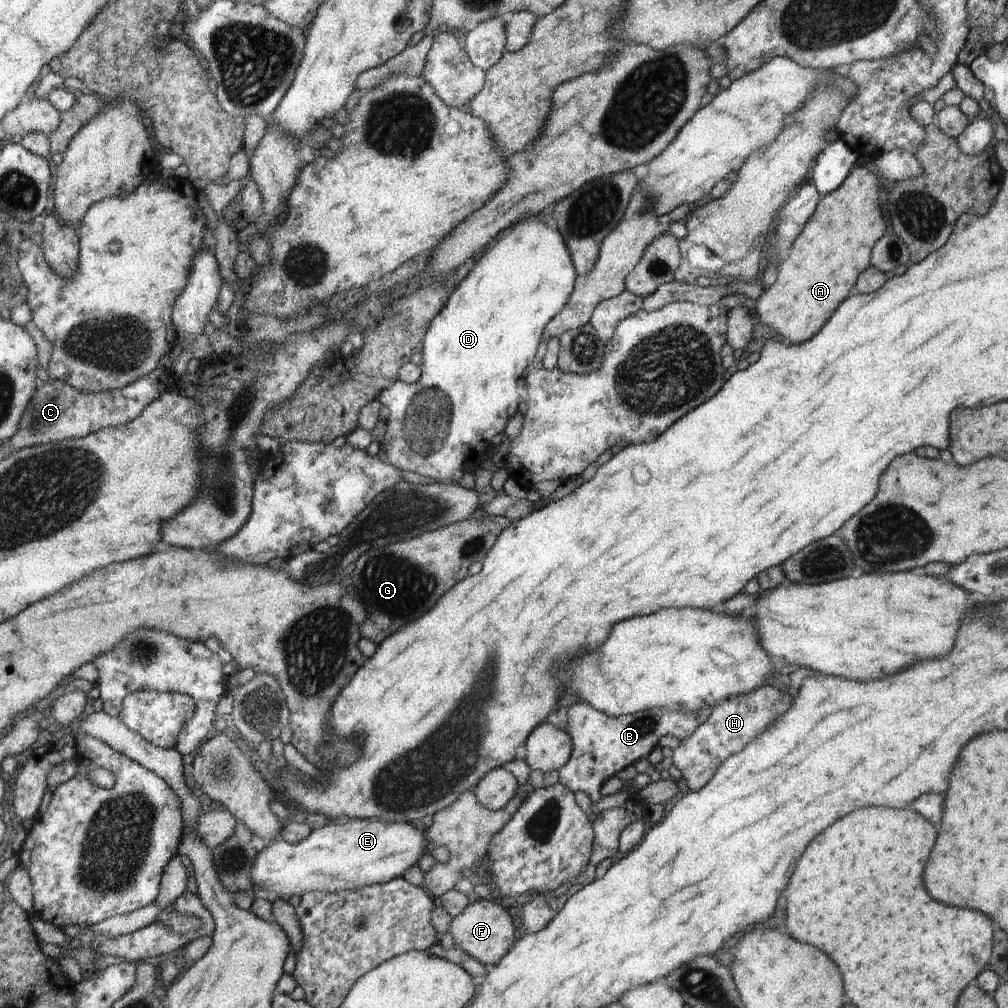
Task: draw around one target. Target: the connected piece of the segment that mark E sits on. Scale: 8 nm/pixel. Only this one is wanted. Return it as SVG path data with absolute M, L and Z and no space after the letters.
M331 821L323 828L312 829L312 834L298 844L281 838L258 851L250 866L250 880L256 888L266 890L275 899L288 899L294 894L301 897L306 892L356 890L392 882L396 878L403 878L404 872L416 866L420 856L430 850L425 833L405 821Z

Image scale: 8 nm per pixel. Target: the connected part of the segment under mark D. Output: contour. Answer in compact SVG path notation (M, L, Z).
M540 215L524 218L518 224L514 223L507 228L506 236L500 237L484 249L483 255L476 260L476 264L472 270L468 272L462 282L454 288L454 292L450 294L448 302L444 308L438 313L438 316L432 320L428 332L424 338L420 340L419 348L422 350L423 358L420 364L420 380L412 384L396 381L390 388L381 392L377 399L390 410L389 417L386 422L386 433L383 442L380 444L383 459L388 461L392 466L396 466L401 470L408 470L420 476L429 477L438 483L458 483L458 481L466 473L474 473L486 460L489 448L492 447L490 440L496 434L504 434L506 428L506 420L512 418L516 412L520 411L520 405L524 402L524 395L520 386L524 379L525 373L532 368L532 362L536 358L536 348L541 341L541 336L545 332L546 325L556 314L560 314L560 310L568 304L572 294L576 277L574 264L570 260L570 252L564 244L562 234L558 232L558 227L553 221L544 222Z

